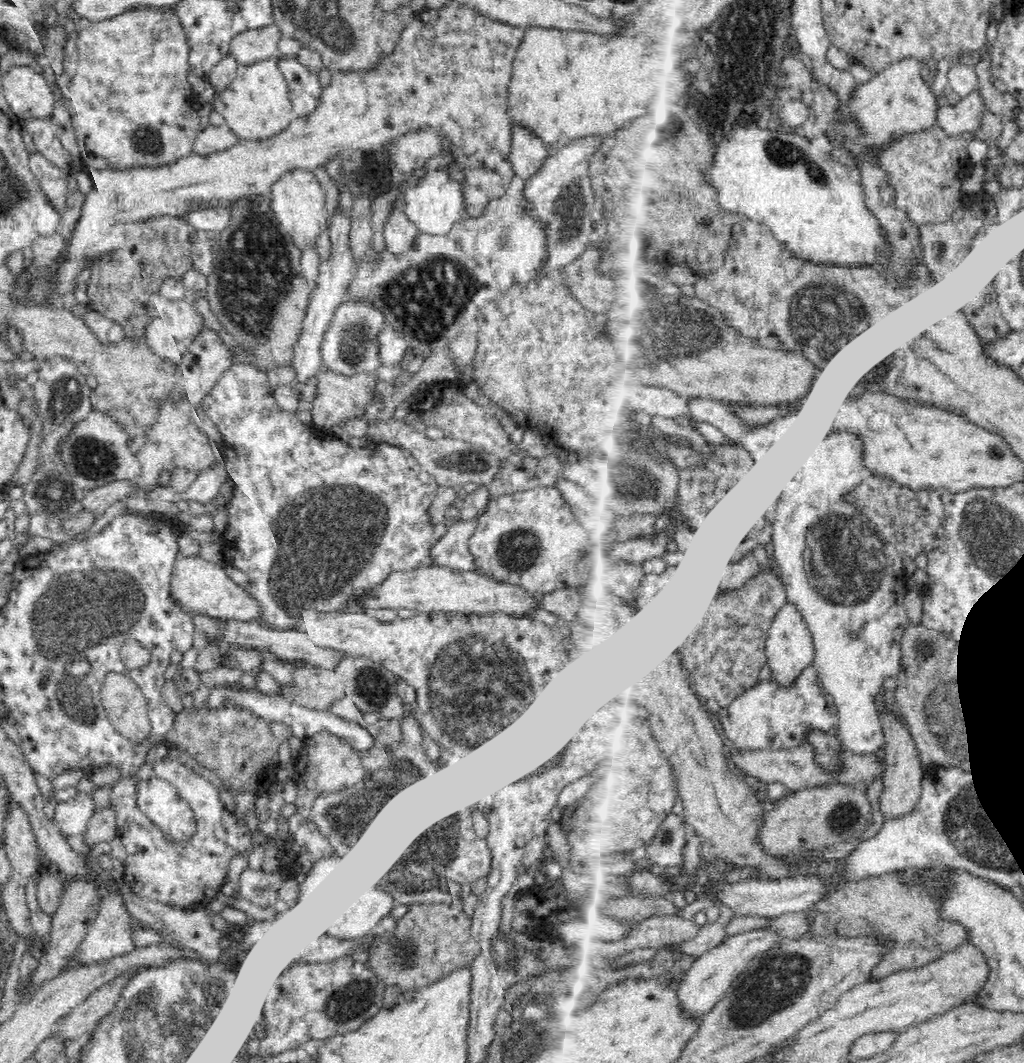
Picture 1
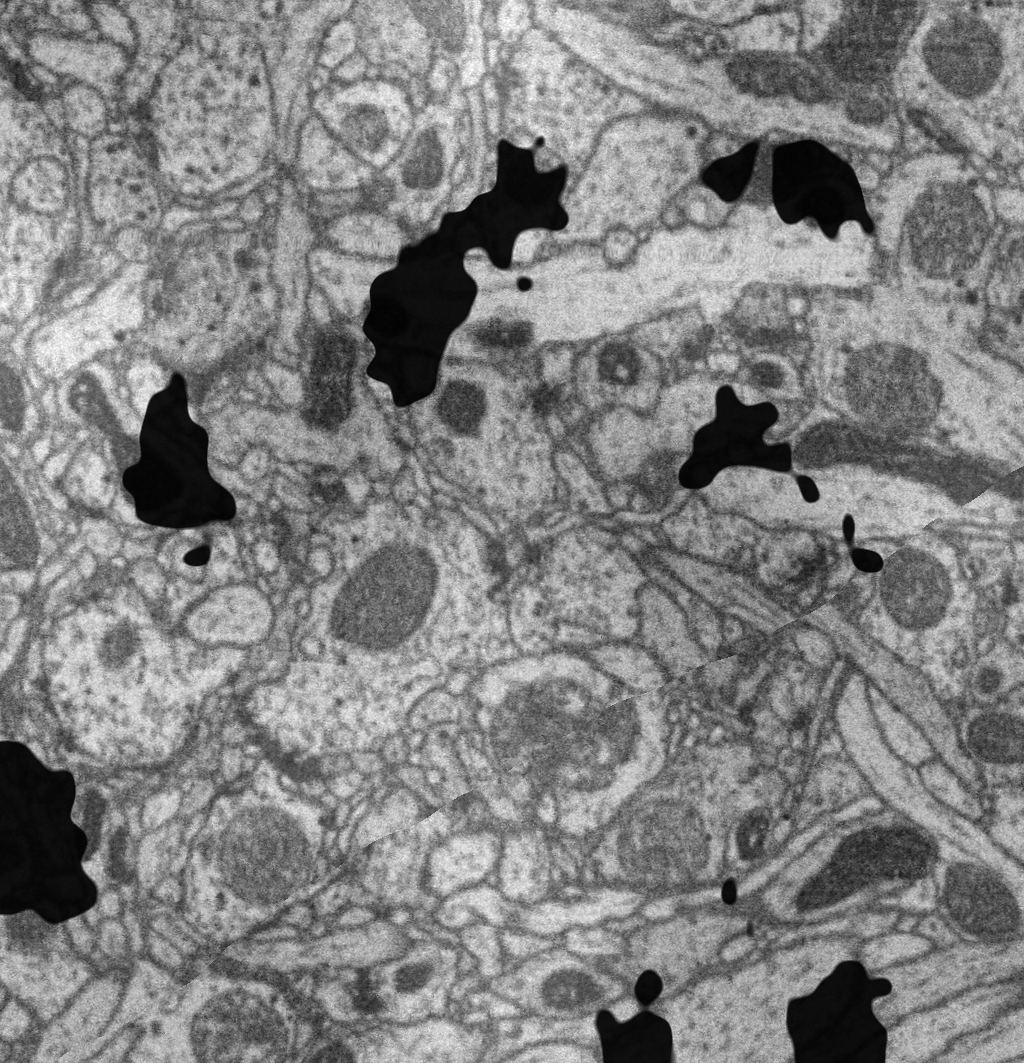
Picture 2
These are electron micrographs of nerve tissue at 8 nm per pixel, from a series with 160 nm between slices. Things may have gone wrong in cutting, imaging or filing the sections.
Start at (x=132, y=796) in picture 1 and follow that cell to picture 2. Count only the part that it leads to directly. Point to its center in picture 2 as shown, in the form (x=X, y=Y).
(x=267, y=840)

